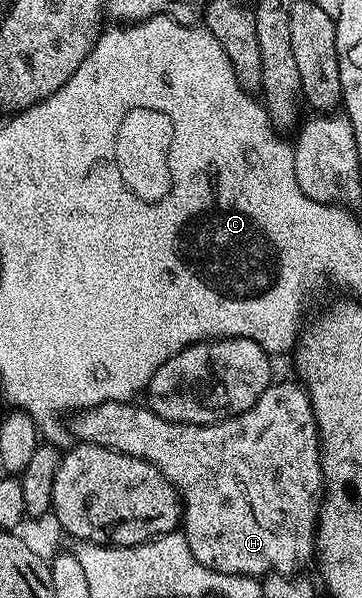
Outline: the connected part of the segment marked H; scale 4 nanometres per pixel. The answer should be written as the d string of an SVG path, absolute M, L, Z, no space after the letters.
M272 382L270 387L261 393L261 397L248 411L240 415L234 415L231 419L222 419L219 423L174 423L157 413L153 413L150 407L140 405L134 407L134 402L126 403L102 403L96 407L80 410L74 416L71 423L71 431L76 435L79 443L95 443L98 447L108 447L110 451L120 451L126 455L132 455L138 459L149 461L164 476L181 496L184 506L181 516L181 530L189 541L189 549L193 549L193 557L201 561L214 571L229 573L230 575L266 576L268 573L299 573L307 562L314 560L317 555L317 528L319 525L319 510L323 504L323 457L321 454L321 440L319 430L313 417L311 402L307 396L306 387L295 383Z

